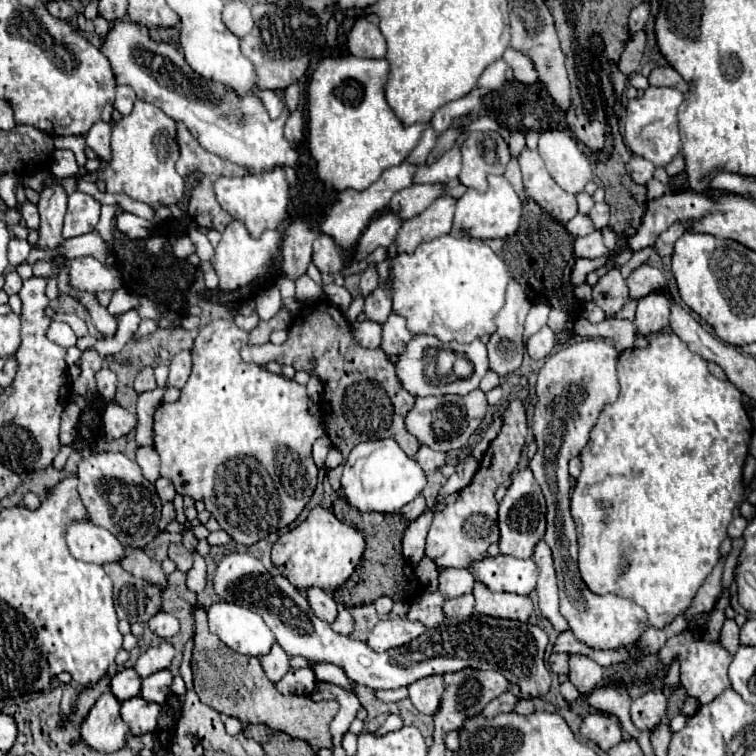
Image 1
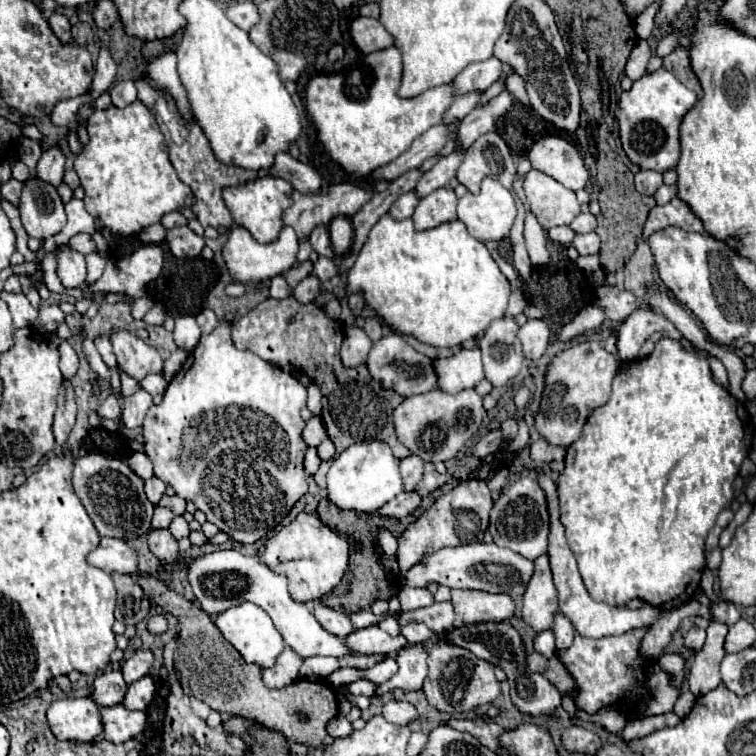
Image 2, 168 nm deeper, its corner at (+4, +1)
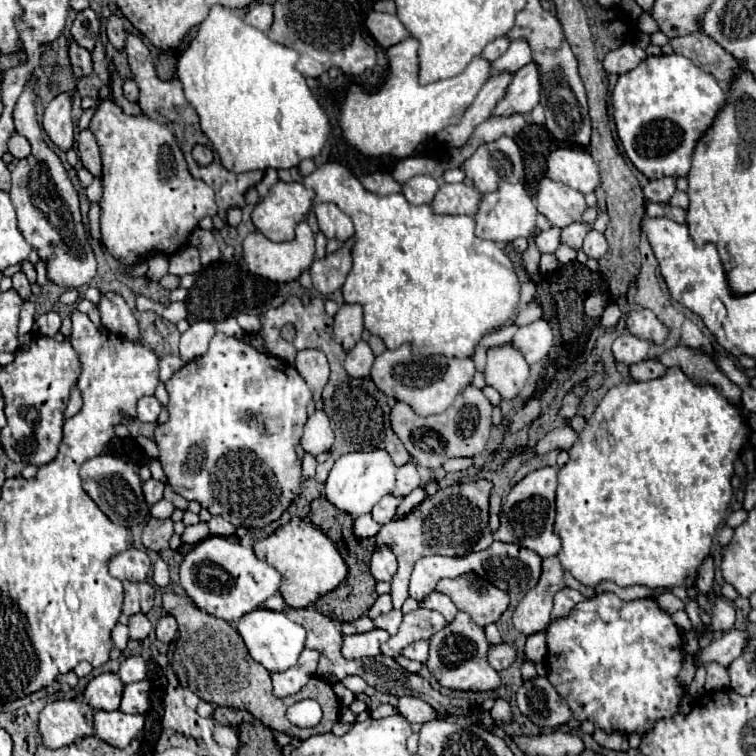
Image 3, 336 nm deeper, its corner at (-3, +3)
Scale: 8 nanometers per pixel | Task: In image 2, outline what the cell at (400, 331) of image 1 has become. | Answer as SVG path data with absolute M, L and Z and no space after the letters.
M388 332L378 342L374 342L374 346L368 354L366 366L370 370L370 376L376 382L382 382L382 386L386 390L394 390L404 398L430 392L438 386L438 376L436 376L436 370L432 366L432 358L416 352L402 336L398 336L394 332Z

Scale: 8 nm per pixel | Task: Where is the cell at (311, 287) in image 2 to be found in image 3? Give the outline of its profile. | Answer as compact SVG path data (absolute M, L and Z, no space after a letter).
M349 238L337 252L327 254L323 260L317 260L311 264L309 274L313 280L313 288L319 294L329 296L343 286L353 266L353 244L355 244L355 238Z

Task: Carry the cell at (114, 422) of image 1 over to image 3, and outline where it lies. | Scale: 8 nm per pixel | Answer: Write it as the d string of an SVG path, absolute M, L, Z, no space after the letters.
M143 396L137 402L137 420L141 422L157 422L157 416L161 412L161 404L155 396Z

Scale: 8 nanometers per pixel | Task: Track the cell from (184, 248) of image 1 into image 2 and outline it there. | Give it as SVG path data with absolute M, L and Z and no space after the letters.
M188 226L168 230L166 242L168 242L172 254L178 258L196 258L204 248L204 238L194 234Z

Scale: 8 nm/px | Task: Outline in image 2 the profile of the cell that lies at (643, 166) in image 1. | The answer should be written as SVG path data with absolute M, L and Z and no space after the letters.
M650 170L636 172L634 182L636 182L636 190L640 194L648 194L648 196L654 196L654 192L664 184L662 174L660 172L650 172Z

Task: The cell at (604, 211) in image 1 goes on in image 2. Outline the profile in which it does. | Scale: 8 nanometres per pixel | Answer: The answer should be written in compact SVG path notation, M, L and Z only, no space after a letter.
M586 212L586 214L578 214L572 222L570 222L570 228L574 230L574 234L586 234L586 232L592 232L596 230L596 218Z

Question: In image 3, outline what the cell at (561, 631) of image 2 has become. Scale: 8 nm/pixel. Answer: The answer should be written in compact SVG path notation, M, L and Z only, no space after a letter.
M563 588L557 592L555 596L555 606L553 606L553 612L551 612L551 620L559 620L559 618L567 618L571 614L571 610L583 602L585 598L577 592L577 590L571 590L571 588Z

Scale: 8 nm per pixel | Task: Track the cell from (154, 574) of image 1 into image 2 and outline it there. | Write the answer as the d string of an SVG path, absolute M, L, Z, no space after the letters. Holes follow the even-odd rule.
M134 574L144 594L158 604L164 612L172 614L180 622L180 634L176 638L174 667L179 682L188 696L196 696L206 702L212 710L228 716L242 716L254 720L270 730L282 732L288 742L298 742L310 748L318 748L326 738L326 724L338 714L336 692L320 682L298 680L282 690L270 690L264 686L260 676L260 666L246 664L240 652L220 634L210 616L194 602L188 602L180 594L172 592L162 580L154 576ZM298 712L310 716L308 722L298 720Z

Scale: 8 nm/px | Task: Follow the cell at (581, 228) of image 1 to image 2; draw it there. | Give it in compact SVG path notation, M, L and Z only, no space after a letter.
M558 226L558 228L546 230L546 238L556 244L570 244L574 238L574 232L568 226Z

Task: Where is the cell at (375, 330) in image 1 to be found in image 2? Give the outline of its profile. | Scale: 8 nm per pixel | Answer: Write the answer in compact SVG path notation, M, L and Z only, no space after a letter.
M350 326L344 332L344 342L340 348L340 358L344 366L360 366L366 362L372 340L358 326Z

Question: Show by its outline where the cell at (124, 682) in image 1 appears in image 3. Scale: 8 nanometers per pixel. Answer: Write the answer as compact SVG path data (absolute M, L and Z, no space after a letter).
M103 672L89 680L85 698L95 710L117 710L123 696L123 682L115 672Z

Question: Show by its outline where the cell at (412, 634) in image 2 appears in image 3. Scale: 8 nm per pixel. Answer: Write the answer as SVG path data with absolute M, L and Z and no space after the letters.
M417 640L401 650L401 655L426 664L429 654L429 640Z

